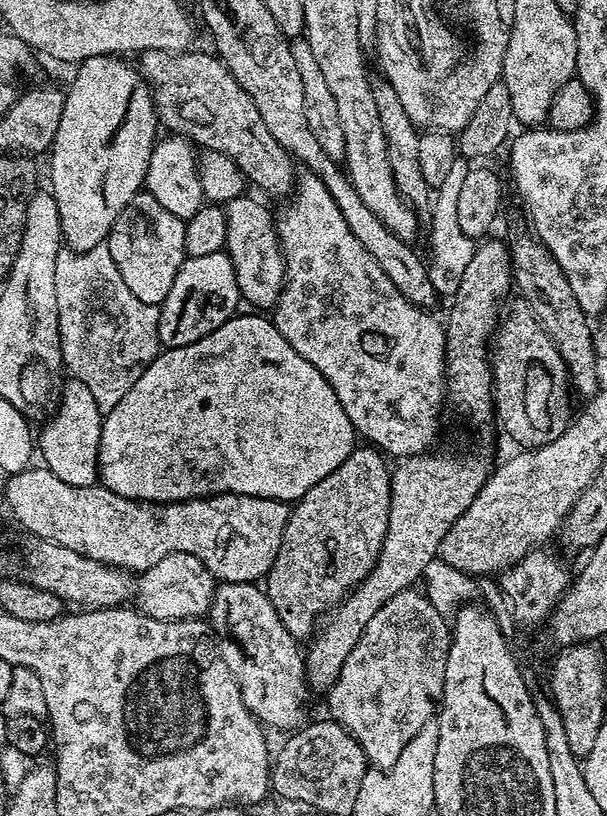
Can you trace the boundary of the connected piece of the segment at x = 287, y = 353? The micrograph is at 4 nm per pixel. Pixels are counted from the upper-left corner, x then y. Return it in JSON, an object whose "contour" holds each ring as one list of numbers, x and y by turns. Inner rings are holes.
{"contour":[[252,315,256,316,232,316,222,326,218,326,218,330,206,334,206,338,198,338,198,342,190,342,190,346,164,348,154,358,154,362,146,366,142,378,138,378,138,382,134,382,134,386,122,394,118,406,114,406,114,410,104,416,98,459,98,480,103,487,114,494,122,494,122,498,149,500,159,504,169,504,175,500,197,500,199,496,217,496,220,492,295,502,318,486,326,474,338,470,338,466,346,462,353,448,357,447,358,433,350,418,346,418,346,410,342,410,338,394,334,394,326,378,322,378,322,374,318,374,318,370,314,370,314,366,310,366,310,362,306,362,306,358,302,358,302,354,298,354,298,350,294,350,286,338,282,338,282,334,278,334,275,324,267,315]]}

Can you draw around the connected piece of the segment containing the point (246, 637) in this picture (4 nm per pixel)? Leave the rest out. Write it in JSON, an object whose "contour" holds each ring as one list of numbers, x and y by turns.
{"contour":[[234,582,226,584,217,583,216,592,212,595,212,607,210,609,210,624,213,629,225,628,234,639,240,643,240,648,244,651,244,656,248,659,248,669,244,673,239,673,240,693,242,702,252,711,253,716,260,721,261,725,272,728,288,728,295,730,305,723,304,699,310,695,310,689,304,675,304,660,302,648,300,648,295,637,282,626,282,620,274,610,270,602,267,591,256,584,243,584]]}

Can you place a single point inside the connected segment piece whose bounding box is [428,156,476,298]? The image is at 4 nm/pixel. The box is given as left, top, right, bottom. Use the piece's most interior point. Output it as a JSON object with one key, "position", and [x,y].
{"position":[452,251]}

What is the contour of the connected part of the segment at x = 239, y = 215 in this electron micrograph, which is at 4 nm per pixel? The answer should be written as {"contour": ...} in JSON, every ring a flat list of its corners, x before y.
{"contour":[[245,194,230,198,230,202,223,205,228,223,224,247,234,266,234,278,238,278,238,290,243,303,253,304,256,310,268,310,275,305,280,291,284,289,284,255,276,233,274,212,263,204,263,199,260,200]]}

